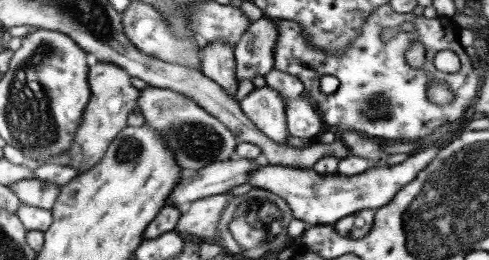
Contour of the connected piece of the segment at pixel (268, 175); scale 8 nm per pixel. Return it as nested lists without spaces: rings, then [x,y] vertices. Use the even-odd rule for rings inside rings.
[[[427,148],[405,162],[389,168],[373,167],[355,176],[345,176],[338,172],[334,175],[322,175],[316,170],[299,167],[287,167],[265,164],[257,167],[248,176],[247,184],[257,189],[265,189],[280,196],[290,206],[292,215],[307,226],[333,225],[344,216],[359,213],[360,210],[377,210],[392,201],[397,190],[409,184],[433,158],[439,154],[439,148]]]

